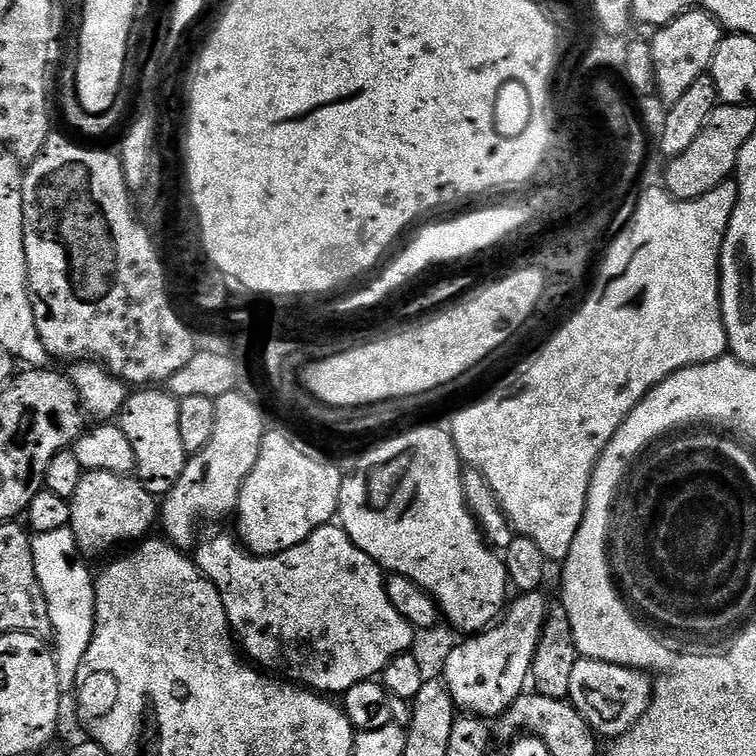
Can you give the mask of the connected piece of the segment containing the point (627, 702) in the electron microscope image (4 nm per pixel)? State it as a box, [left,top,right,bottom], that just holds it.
[570,659,653,738]

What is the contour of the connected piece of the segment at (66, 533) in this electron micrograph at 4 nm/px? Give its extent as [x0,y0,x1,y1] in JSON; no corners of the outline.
[32,527,96,690]

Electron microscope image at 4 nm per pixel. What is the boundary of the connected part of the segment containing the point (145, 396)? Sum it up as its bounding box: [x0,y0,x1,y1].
[118,386,190,498]

